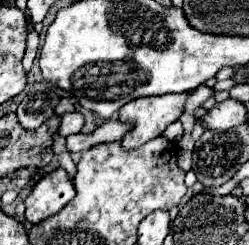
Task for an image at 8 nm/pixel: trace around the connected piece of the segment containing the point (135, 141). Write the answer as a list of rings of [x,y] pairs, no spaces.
[[[186,93],[180,95],[160,95],[160,97],[140,97],[126,103],[118,115],[120,121],[134,121],[136,127],[122,139],[122,147],[136,149],[146,141],[164,133],[164,129],[174,123],[184,109]]]

